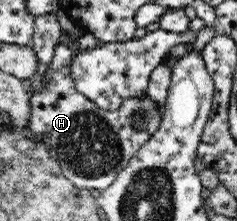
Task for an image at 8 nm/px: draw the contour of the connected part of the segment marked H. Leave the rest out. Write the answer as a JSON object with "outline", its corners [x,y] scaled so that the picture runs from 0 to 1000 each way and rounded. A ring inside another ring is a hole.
{"outline":[[[270,195],[232,208],[215,294],[186,321],[190,394],[127,421],[131,538],[114,606],[152,643],[190,652],[274,801],[333,855],[430,864],[485,819],[595,661],[662,597],[688,548],[692,489],[662,480],[616,425],[599,425],[595,443],[519,452],[515,484],[473,511],[409,489],[316,398],[291,308],[308,253]],[[565,511],[603,511],[612,525],[612,566],[586,593],[565,575]]]}

